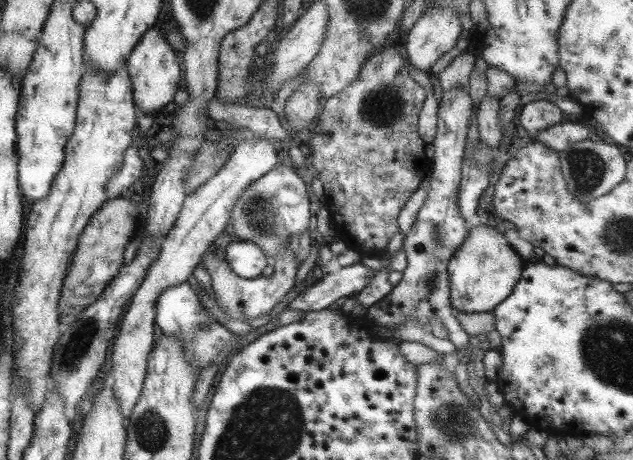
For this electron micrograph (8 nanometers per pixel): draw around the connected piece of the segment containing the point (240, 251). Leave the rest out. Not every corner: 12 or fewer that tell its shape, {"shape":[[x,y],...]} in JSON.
{"shape":[[229,239],[223,260],[238,277],[260,276],[269,260],[252,241]]}

